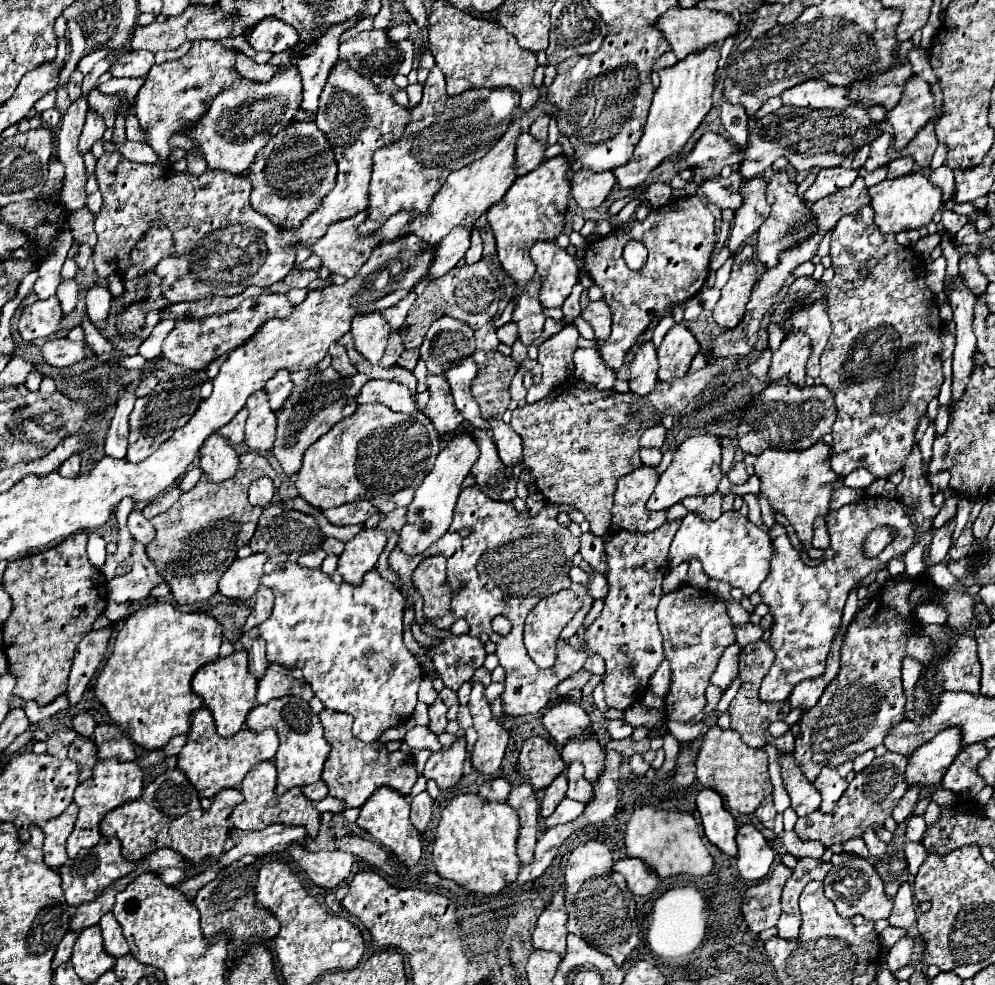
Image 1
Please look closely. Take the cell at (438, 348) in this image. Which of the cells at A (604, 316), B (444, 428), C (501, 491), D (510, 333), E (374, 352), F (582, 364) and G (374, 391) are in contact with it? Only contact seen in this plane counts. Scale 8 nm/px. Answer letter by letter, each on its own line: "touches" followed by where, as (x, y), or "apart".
A: apart
B: touches (450, 393)
C: touches (475, 427)
D: apart
E: apart
F: apart
G: apart

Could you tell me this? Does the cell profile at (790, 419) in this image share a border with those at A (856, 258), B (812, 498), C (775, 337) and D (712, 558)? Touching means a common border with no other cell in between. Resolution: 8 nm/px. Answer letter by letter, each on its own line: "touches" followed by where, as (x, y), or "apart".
A: touches (834, 404)
B: touches (790, 449)
C: apart
D: apart

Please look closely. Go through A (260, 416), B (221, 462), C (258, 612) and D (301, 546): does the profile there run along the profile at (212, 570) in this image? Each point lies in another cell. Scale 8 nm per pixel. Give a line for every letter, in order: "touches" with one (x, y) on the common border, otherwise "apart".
A: touches (258, 452)
B: touches (225, 479)
C: apart
D: touches (256, 526)

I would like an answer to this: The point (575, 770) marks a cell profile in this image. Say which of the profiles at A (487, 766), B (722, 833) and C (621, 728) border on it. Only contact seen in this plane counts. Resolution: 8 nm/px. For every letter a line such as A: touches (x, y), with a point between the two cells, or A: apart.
A: apart
B: apart
C: apart

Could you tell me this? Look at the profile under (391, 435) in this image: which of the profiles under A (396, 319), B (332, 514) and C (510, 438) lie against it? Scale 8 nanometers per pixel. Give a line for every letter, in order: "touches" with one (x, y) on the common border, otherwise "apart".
A: apart
B: touches (354, 501)
C: apart

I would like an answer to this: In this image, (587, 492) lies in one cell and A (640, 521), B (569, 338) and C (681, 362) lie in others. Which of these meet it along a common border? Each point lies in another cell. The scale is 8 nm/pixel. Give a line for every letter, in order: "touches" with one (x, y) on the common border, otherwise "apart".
A: touches (614, 494)
B: touches (550, 392)
C: touches (679, 377)

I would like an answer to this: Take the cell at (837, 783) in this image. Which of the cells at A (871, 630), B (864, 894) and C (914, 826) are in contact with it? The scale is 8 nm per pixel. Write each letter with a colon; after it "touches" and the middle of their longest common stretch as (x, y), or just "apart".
A: touches (822, 767)
B: apart
C: apart

